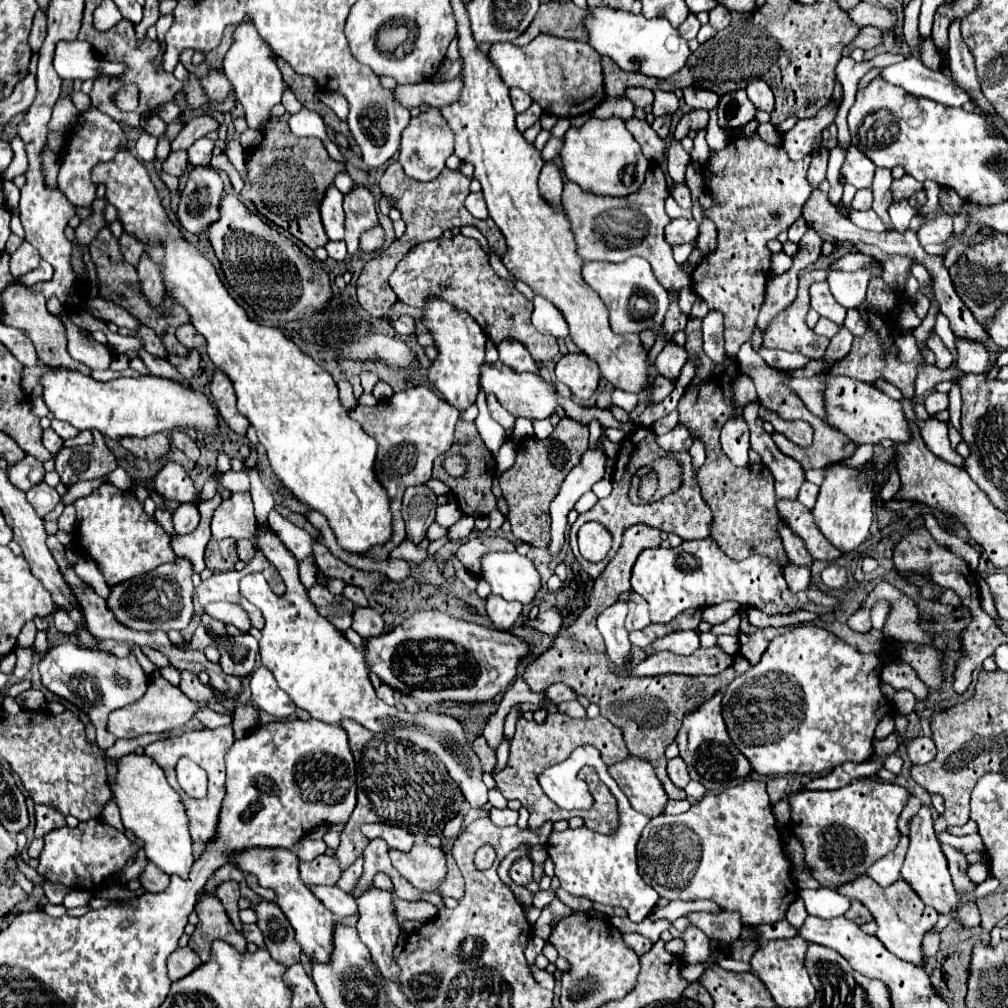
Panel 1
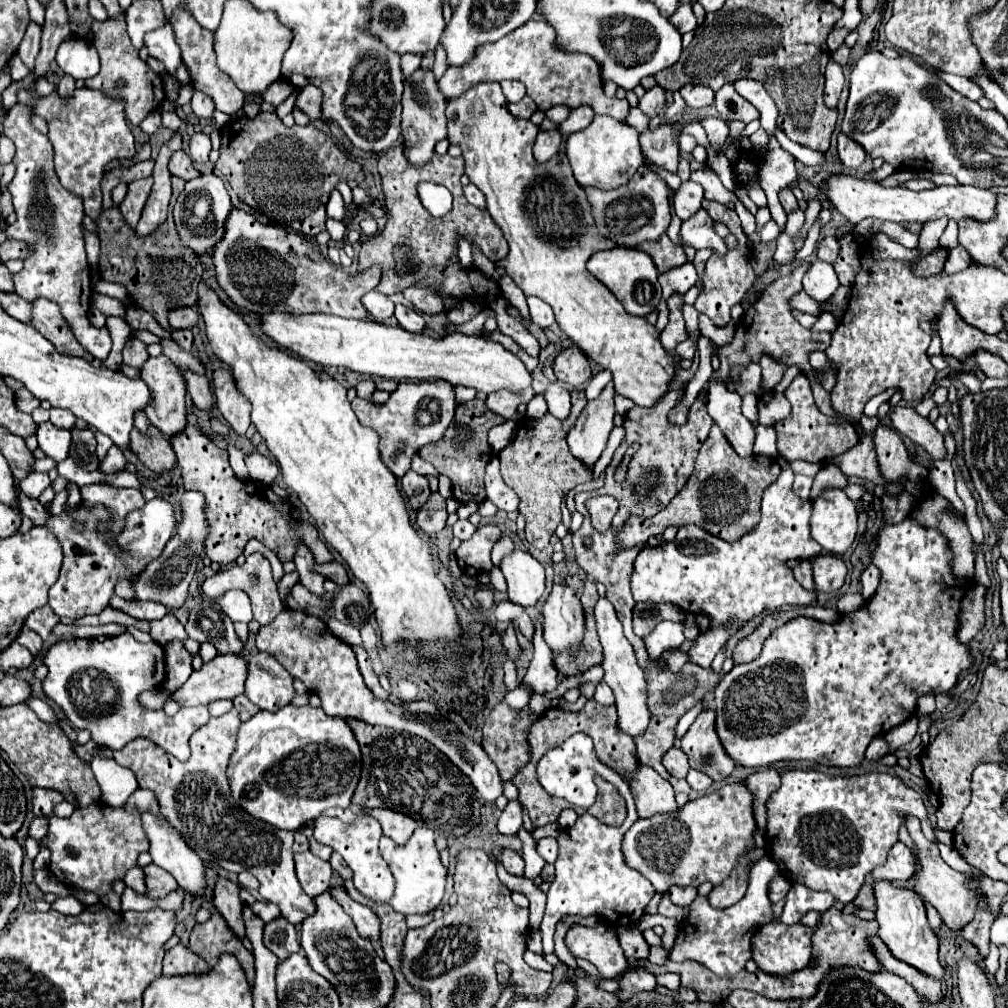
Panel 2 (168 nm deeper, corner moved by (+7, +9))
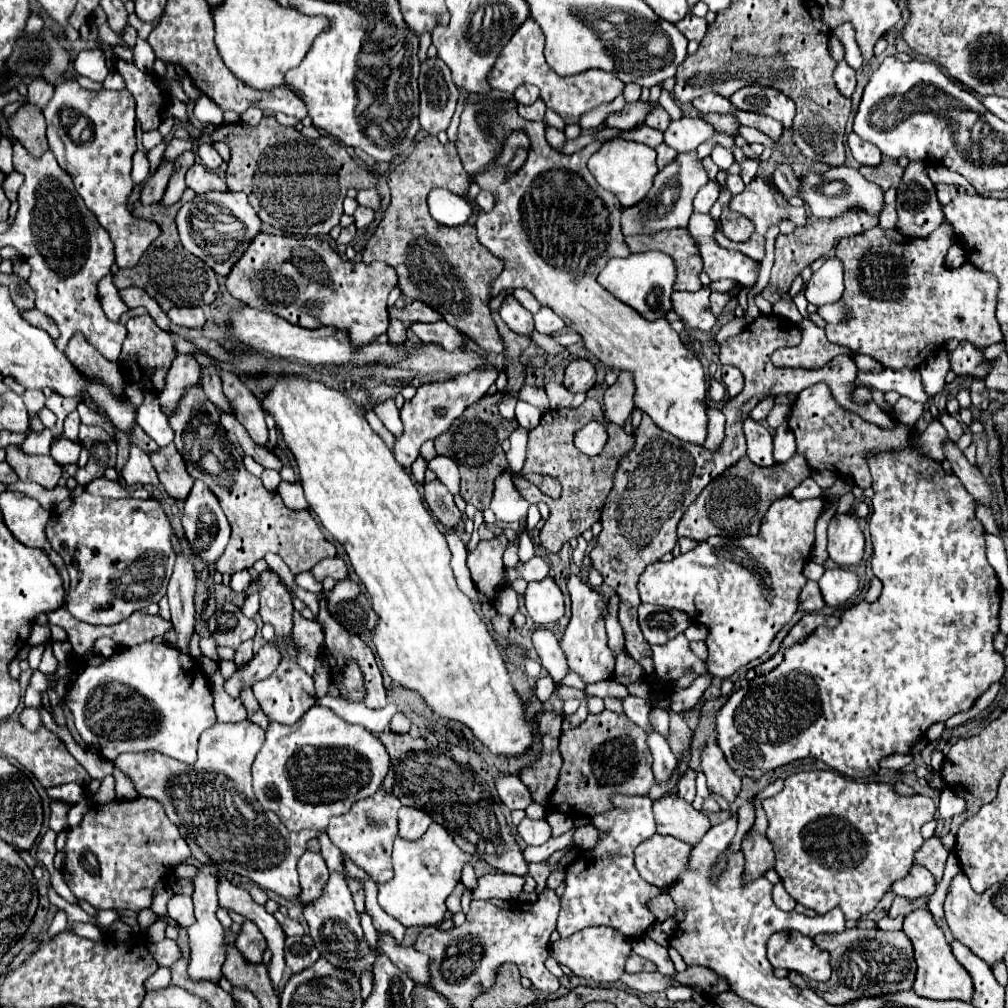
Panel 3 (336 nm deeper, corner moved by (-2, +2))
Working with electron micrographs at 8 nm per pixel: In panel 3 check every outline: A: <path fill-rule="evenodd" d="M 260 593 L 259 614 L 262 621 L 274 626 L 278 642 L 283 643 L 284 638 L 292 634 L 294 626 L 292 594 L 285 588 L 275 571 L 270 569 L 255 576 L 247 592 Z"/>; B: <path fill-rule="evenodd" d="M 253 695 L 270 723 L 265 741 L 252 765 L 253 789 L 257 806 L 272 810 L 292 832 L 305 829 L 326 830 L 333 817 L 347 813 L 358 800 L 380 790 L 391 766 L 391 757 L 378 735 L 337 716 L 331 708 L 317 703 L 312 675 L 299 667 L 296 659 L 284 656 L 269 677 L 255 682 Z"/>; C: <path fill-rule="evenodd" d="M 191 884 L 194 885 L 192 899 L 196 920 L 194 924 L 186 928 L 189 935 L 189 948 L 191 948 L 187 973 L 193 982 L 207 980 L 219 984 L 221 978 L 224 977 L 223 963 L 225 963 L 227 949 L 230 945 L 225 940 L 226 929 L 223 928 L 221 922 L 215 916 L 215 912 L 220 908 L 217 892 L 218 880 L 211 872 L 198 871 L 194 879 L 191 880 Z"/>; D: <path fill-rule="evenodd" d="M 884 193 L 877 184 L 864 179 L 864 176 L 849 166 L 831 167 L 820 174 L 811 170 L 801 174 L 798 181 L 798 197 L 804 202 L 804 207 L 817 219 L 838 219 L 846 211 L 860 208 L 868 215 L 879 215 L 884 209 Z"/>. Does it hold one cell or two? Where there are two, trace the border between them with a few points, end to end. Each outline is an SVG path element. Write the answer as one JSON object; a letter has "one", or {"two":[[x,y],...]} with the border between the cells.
{"A":"one","B":{"two":[[315,702],[291,725],[274,721],[270,722]]},"C":"one","D":"one"}

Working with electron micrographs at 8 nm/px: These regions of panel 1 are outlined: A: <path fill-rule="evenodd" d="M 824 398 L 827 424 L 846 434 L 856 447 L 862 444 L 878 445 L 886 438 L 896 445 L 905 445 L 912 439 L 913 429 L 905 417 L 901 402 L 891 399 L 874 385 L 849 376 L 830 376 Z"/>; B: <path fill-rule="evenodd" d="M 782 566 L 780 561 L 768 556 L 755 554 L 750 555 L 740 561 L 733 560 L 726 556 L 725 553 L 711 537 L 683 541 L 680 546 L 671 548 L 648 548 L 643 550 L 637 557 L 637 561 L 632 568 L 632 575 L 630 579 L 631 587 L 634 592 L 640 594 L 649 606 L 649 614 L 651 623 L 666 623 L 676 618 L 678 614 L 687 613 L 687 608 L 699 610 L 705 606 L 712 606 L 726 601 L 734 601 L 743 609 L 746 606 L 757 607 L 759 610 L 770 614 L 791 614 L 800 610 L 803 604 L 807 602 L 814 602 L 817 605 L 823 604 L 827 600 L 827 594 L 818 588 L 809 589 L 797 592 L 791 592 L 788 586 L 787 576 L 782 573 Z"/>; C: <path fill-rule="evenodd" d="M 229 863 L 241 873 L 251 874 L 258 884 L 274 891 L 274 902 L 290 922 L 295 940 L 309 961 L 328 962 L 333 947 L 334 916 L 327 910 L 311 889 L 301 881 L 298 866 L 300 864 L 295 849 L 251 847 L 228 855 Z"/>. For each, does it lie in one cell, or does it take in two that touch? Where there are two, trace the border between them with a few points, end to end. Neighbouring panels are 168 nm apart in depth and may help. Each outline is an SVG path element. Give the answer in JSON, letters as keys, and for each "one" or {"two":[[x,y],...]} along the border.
{"A":"one","B":"one","C":"one"}

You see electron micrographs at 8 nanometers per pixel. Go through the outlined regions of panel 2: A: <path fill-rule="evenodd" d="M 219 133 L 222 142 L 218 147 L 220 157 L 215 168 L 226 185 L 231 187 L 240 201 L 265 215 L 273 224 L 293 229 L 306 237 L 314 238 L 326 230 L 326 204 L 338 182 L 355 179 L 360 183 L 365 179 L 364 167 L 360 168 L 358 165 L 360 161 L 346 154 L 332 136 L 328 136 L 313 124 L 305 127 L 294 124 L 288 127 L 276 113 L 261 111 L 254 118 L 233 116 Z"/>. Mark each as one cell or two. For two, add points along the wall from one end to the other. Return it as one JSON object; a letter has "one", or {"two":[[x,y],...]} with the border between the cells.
{"A":"one"}

